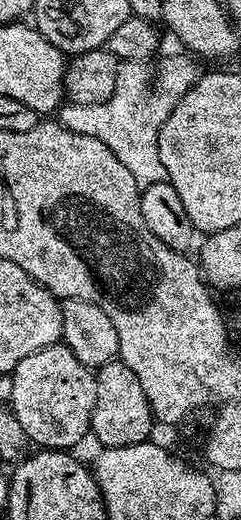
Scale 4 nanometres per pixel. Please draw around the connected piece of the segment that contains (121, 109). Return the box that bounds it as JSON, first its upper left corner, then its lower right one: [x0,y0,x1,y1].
[57,51,201,186]

